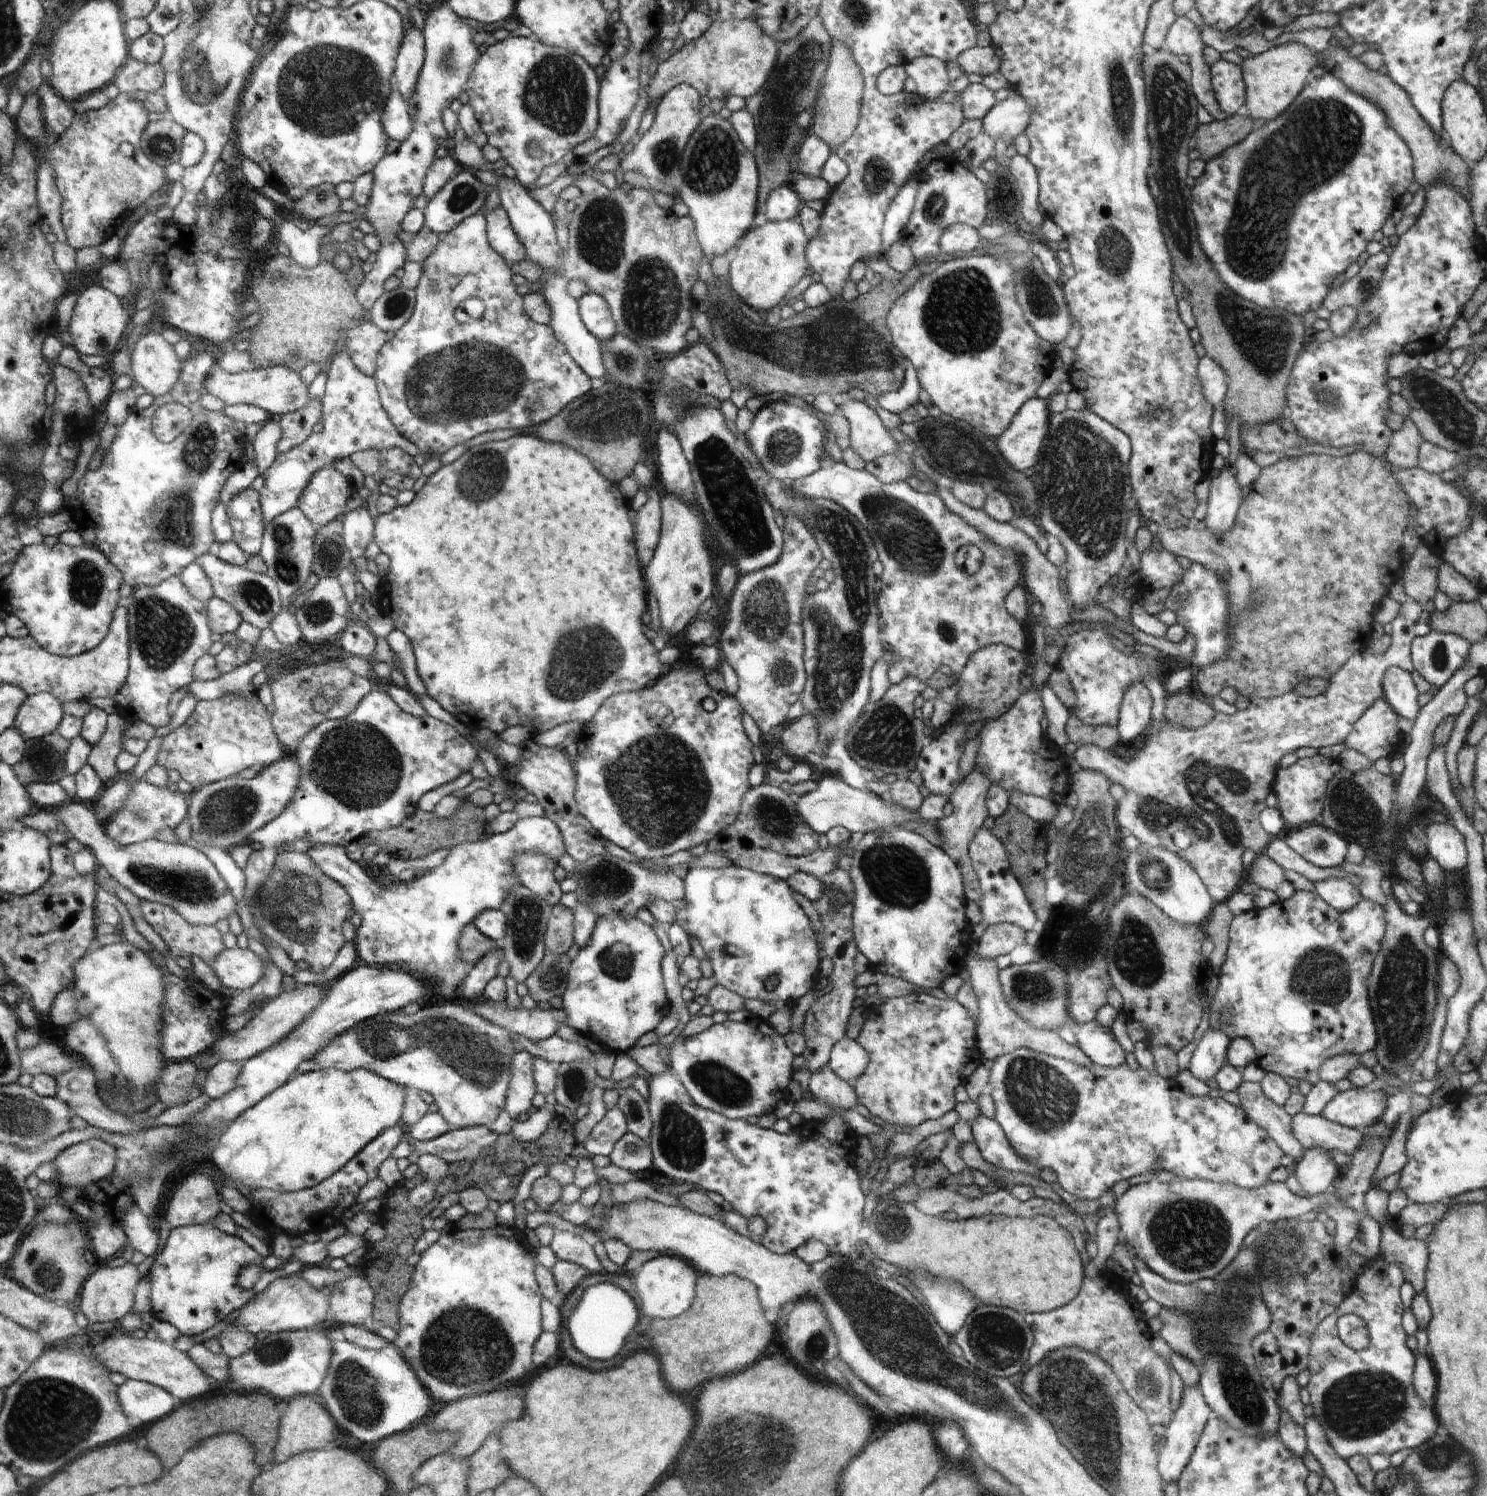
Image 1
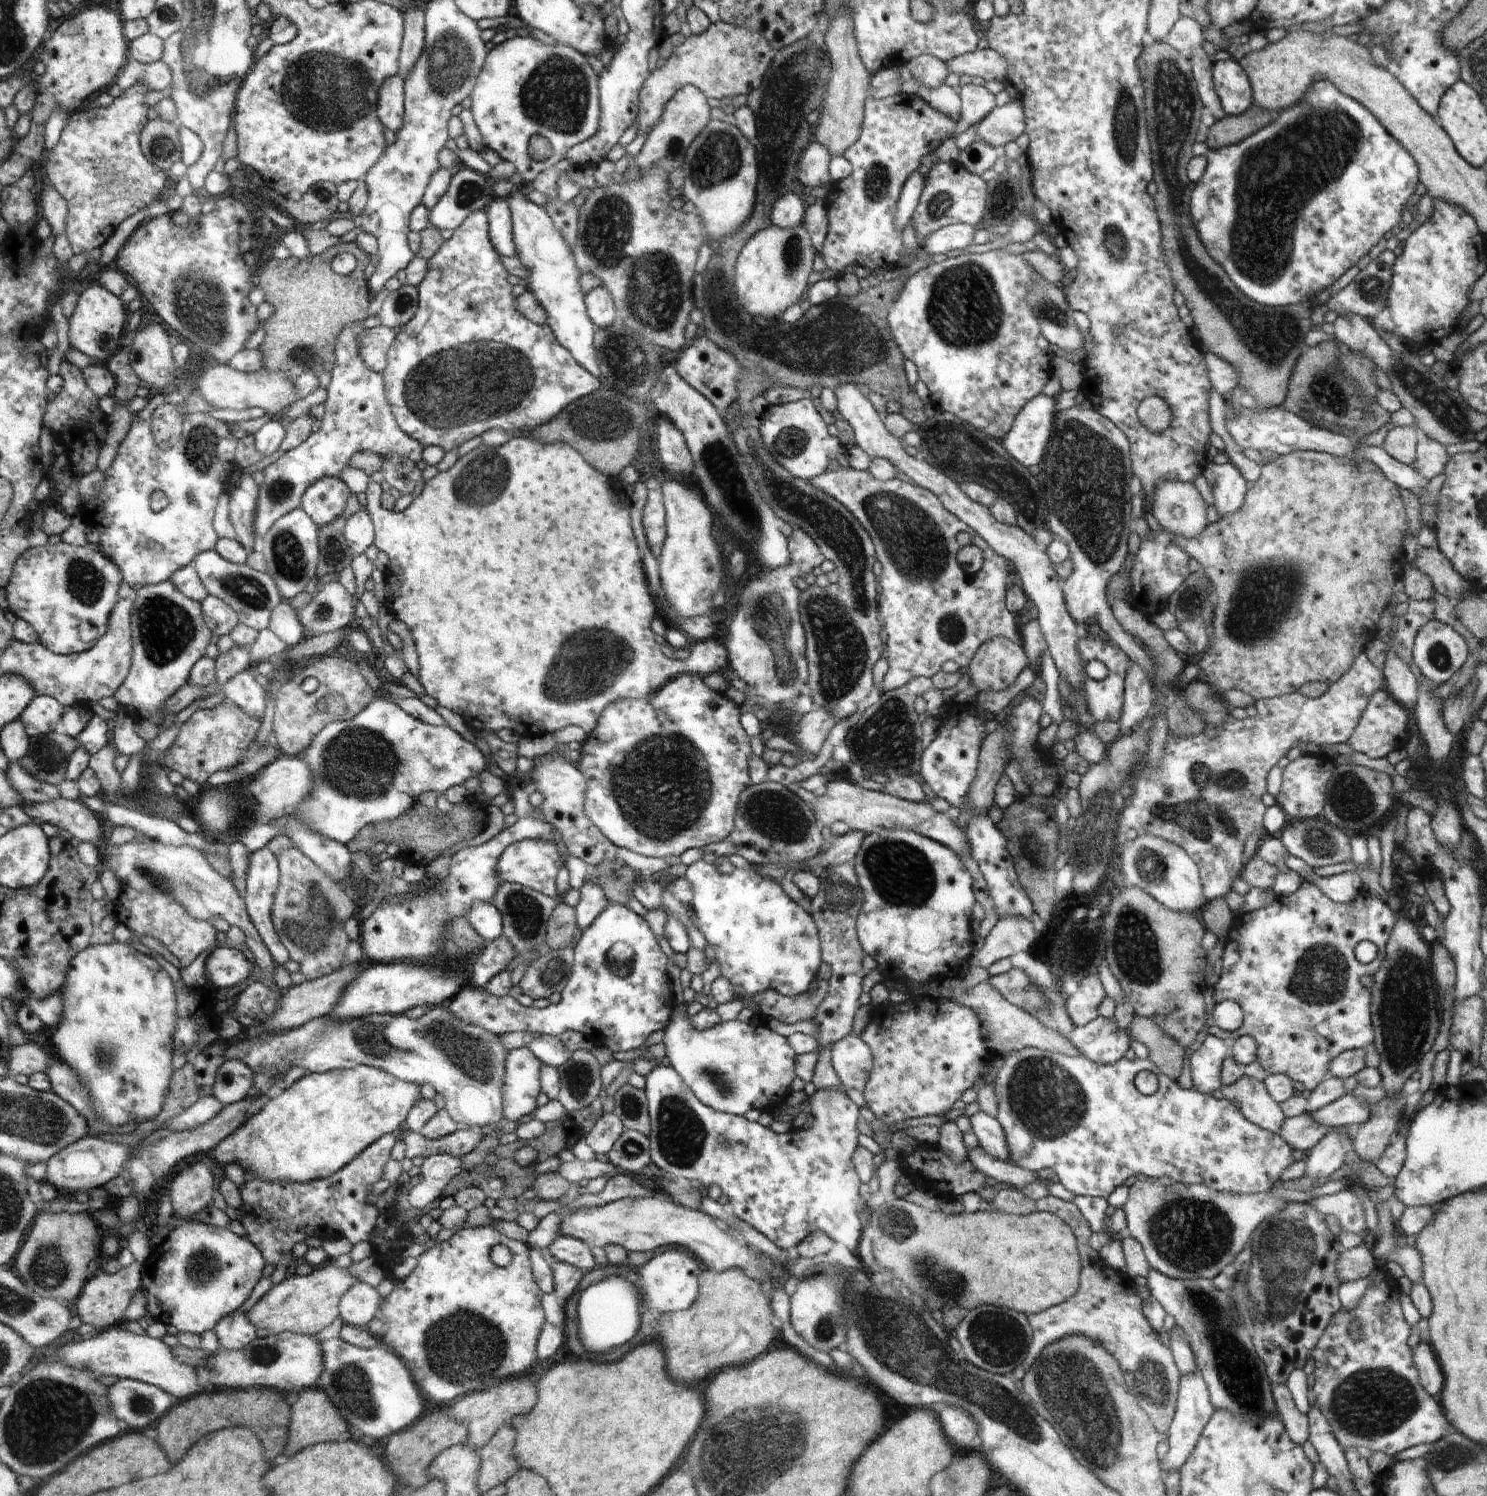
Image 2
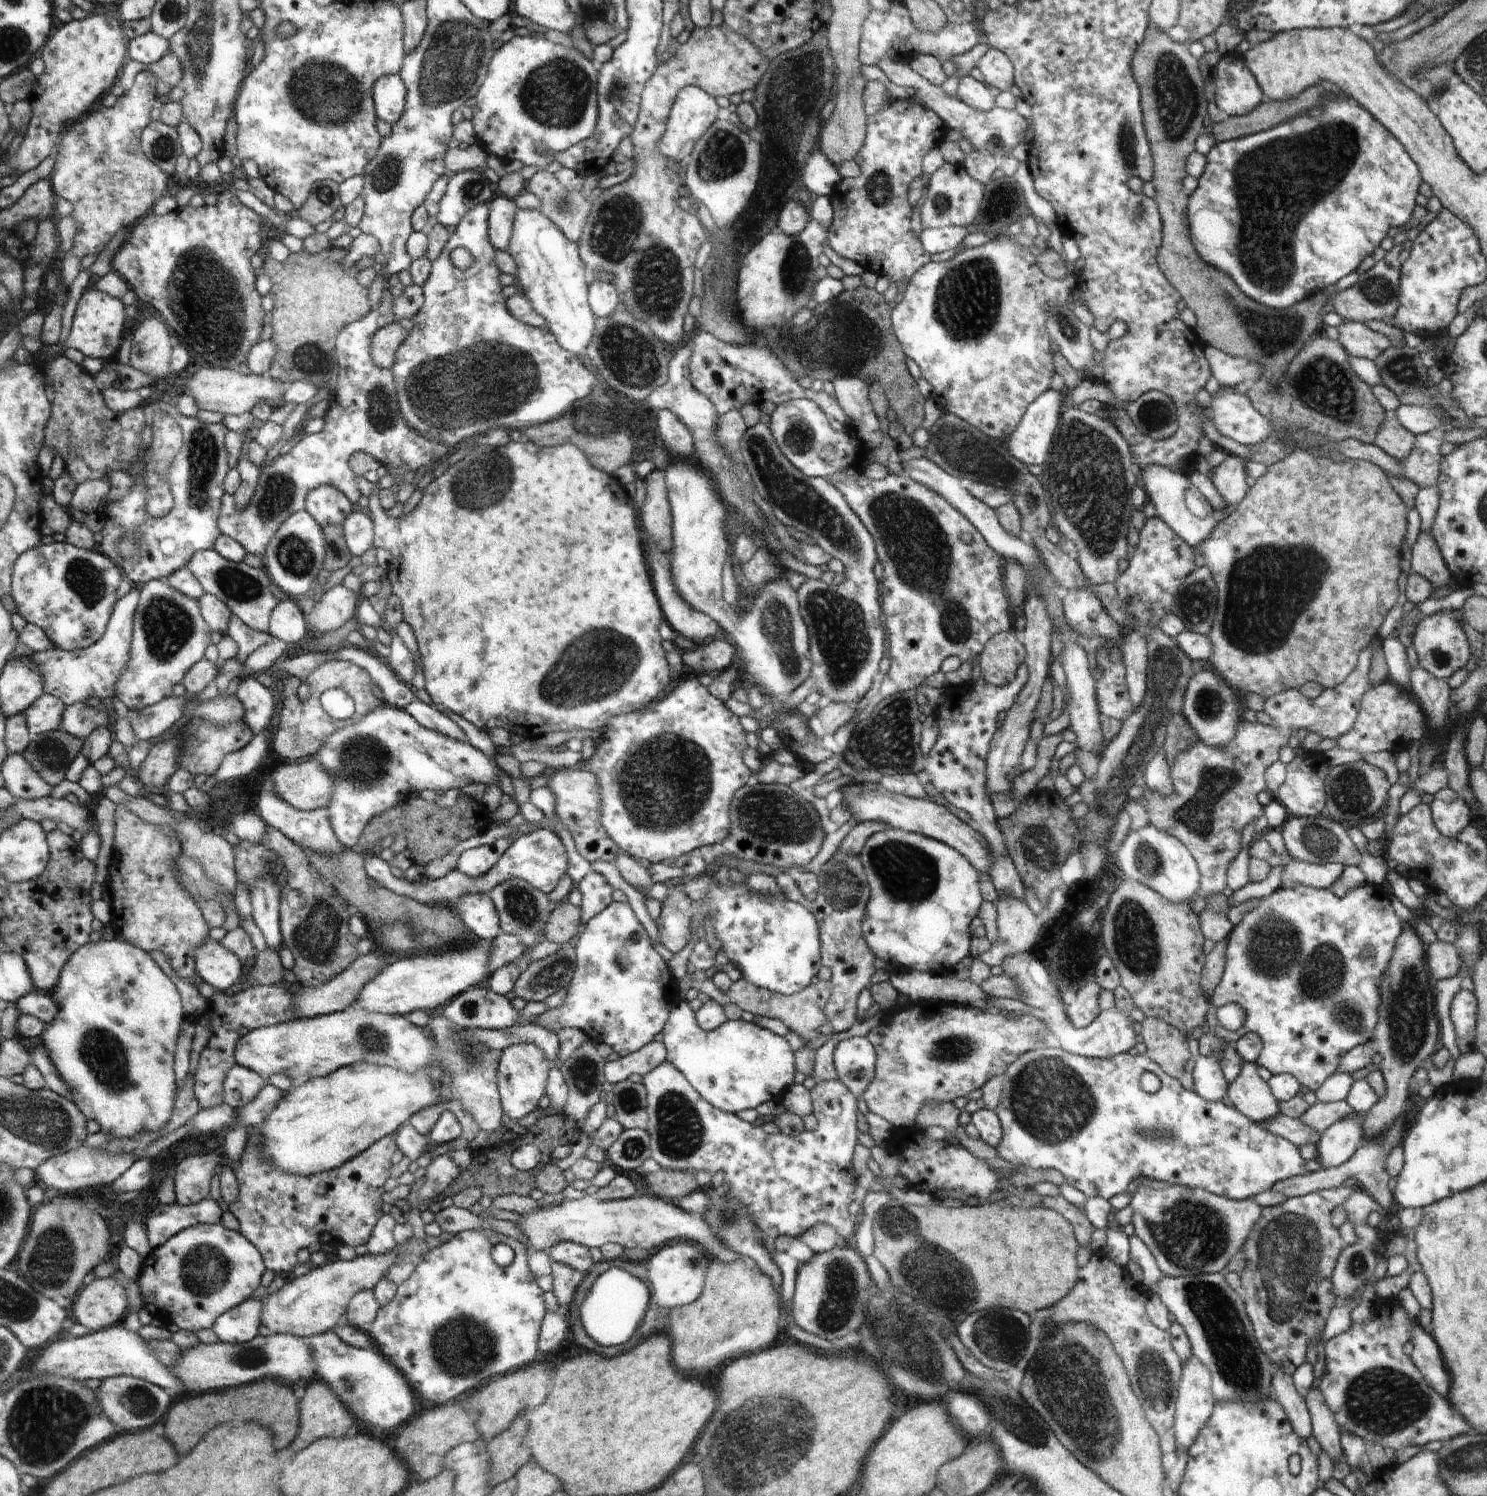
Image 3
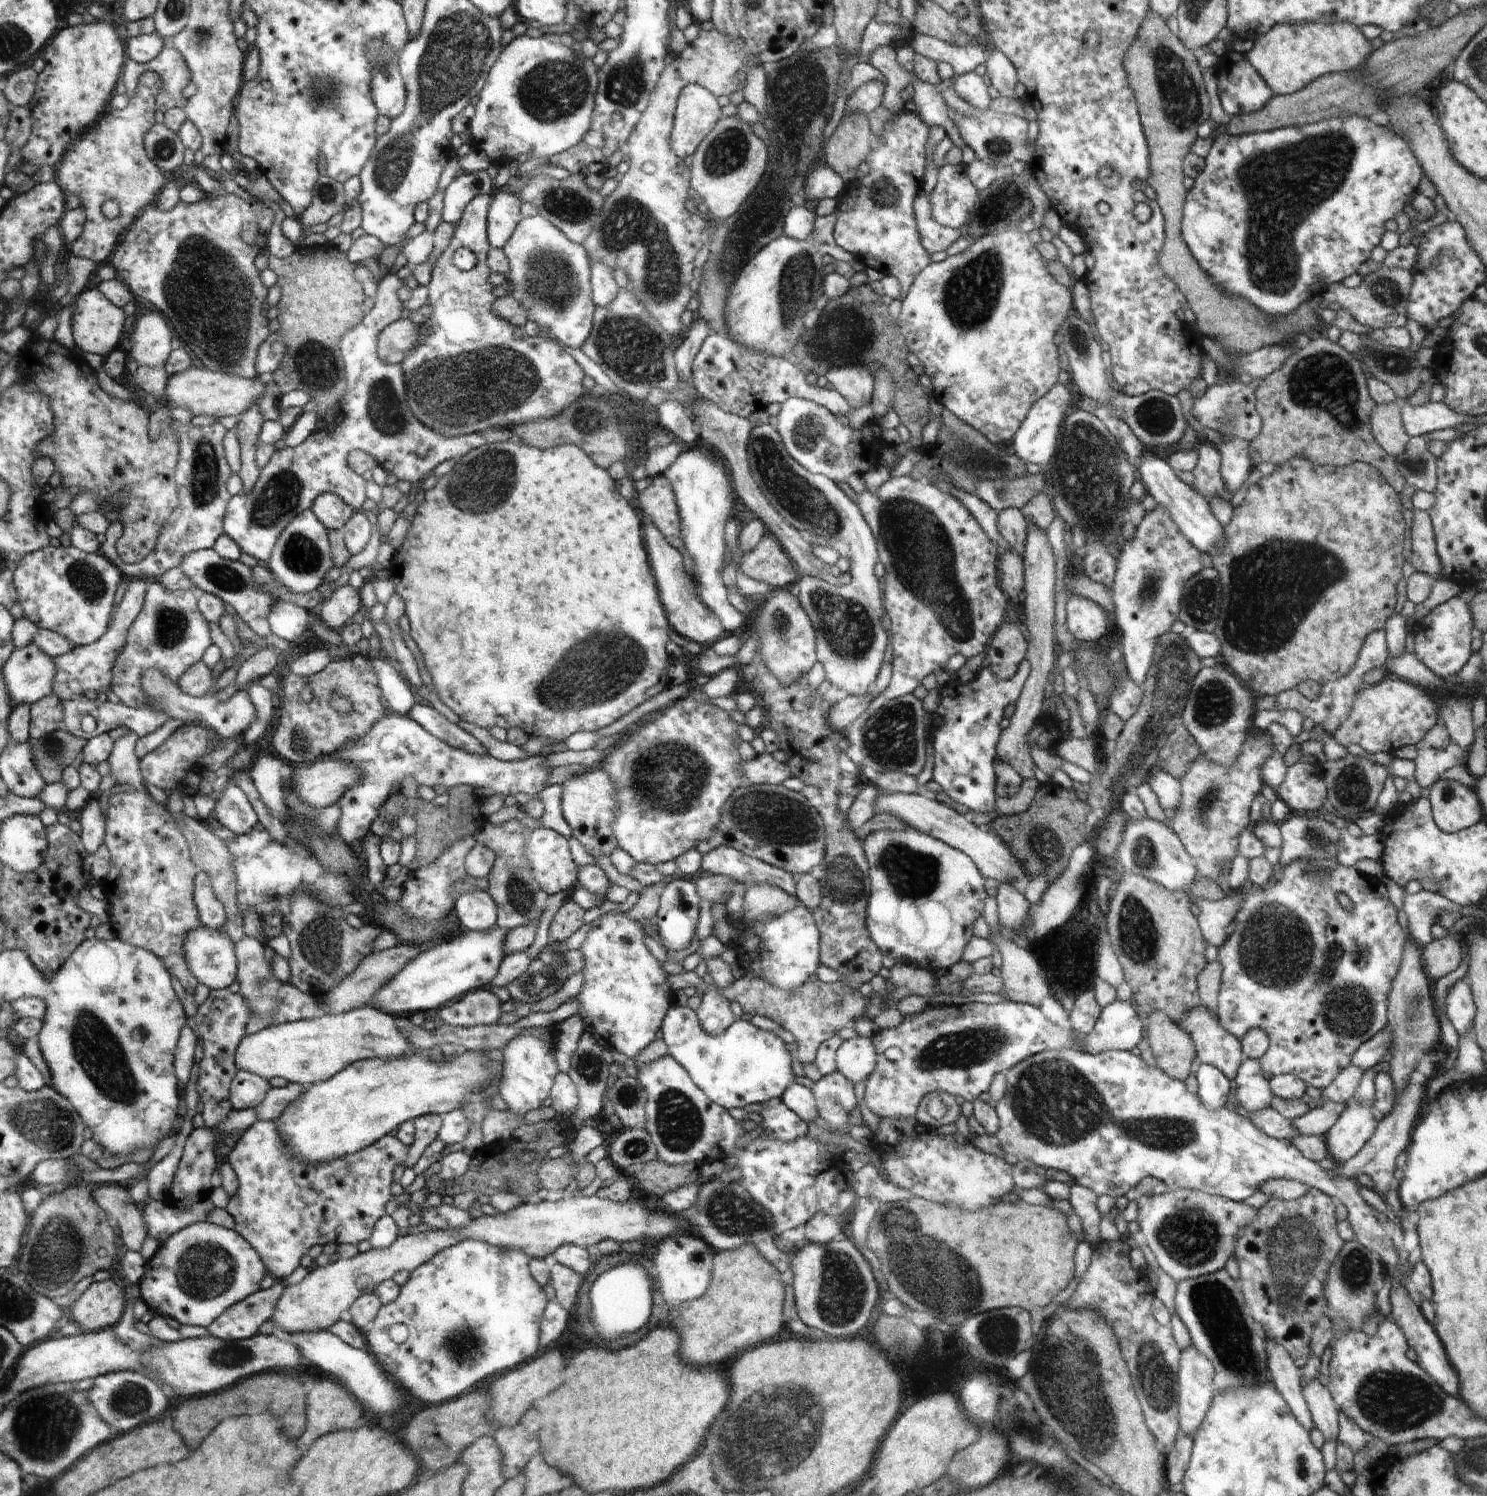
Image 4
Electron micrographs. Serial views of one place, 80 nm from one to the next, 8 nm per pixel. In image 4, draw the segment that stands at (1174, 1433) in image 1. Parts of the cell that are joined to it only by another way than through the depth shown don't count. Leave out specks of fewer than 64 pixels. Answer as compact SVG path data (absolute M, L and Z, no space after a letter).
M1194 1345L1181 1352L1179 1360L1179 1427L1180 1436L1195 1435L1216 1392L1214 1367Z

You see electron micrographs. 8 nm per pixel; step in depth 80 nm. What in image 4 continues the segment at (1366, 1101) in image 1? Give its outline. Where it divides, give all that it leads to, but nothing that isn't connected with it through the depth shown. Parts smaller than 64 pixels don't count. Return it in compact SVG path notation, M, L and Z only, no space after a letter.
M1327 1101L1323 1106L1319 1103L1315 1110L1310 1109L1304 1116L1293 1118L1291 1123L1298 1134L1316 1135L1324 1138L1345 1108L1345 1103Z

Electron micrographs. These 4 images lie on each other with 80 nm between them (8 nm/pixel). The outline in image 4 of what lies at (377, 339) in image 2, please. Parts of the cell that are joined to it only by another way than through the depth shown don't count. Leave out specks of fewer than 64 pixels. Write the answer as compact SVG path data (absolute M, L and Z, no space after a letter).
M400 317L383 330L378 342L379 355L386 362L398 364L415 347L418 340L418 324Z

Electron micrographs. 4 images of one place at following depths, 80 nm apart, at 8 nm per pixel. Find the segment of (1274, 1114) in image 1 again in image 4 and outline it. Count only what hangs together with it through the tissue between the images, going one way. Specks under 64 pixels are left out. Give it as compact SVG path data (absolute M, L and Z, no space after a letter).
M1259 1059L1242 1061L1236 1073L1237 1097L1242 1108L1249 1113L1271 1106L1274 1094L1269 1080L1264 1078L1264 1072Z

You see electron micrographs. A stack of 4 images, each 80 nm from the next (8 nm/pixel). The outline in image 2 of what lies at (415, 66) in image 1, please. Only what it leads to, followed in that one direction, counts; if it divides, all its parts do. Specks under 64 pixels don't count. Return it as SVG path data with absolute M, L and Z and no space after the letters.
M412 4L403 9L406 23L403 33L402 52L399 56L399 72L402 78L411 74L411 68L421 55L425 43L425 10Z

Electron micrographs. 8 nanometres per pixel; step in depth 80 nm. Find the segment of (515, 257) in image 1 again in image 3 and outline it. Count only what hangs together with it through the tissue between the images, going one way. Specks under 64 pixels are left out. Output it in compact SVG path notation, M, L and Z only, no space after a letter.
M495 194L488 205L492 246L496 251L506 251L514 232L516 204L507 196Z

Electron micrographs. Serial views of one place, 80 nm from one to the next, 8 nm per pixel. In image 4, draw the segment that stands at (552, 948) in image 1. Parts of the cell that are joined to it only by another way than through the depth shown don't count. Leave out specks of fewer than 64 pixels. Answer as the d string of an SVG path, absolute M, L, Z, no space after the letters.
M573 900L562 903L549 926L550 941L564 942L584 924L586 911Z

